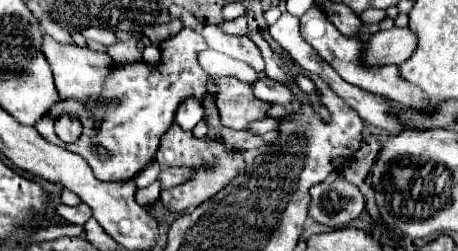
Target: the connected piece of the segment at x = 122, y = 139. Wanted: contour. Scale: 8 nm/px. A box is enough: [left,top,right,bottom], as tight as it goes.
[34,27,208,181]

